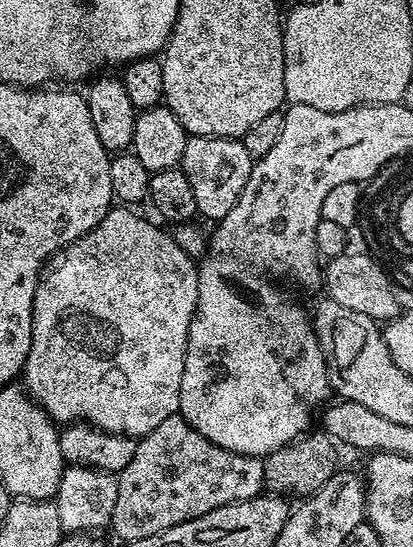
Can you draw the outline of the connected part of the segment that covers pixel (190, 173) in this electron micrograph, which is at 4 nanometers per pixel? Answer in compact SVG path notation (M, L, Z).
M189 137L185 142L180 168L191 183L191 192L195 194L197 212L203 218L210 217L213 223L223 220L227 211L239 203L243 187L253 170L254 158L247 155L244 140L231 137Z

